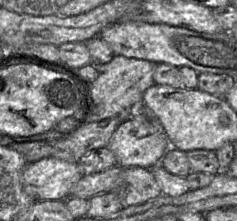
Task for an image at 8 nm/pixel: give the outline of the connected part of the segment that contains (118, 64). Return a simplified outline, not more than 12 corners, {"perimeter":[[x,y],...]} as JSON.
{"perimeter":[[115,55],[95,65],[82,122],[125,121],[156,64]]}

